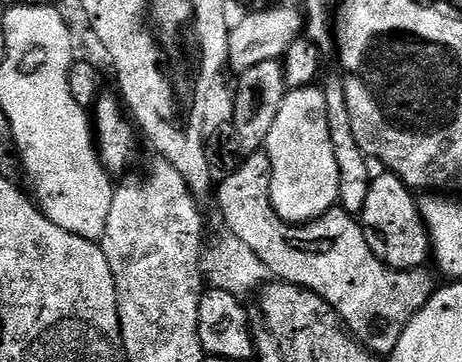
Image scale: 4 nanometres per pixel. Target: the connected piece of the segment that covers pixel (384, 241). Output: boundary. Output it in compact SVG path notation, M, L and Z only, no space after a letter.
M387 172L371 181L360 221L363 238L368 240L372 252L386 266L394 270L416 270L427 265L432 254L430 234L420 216L418 198L415 191L405 186L395 174Z

